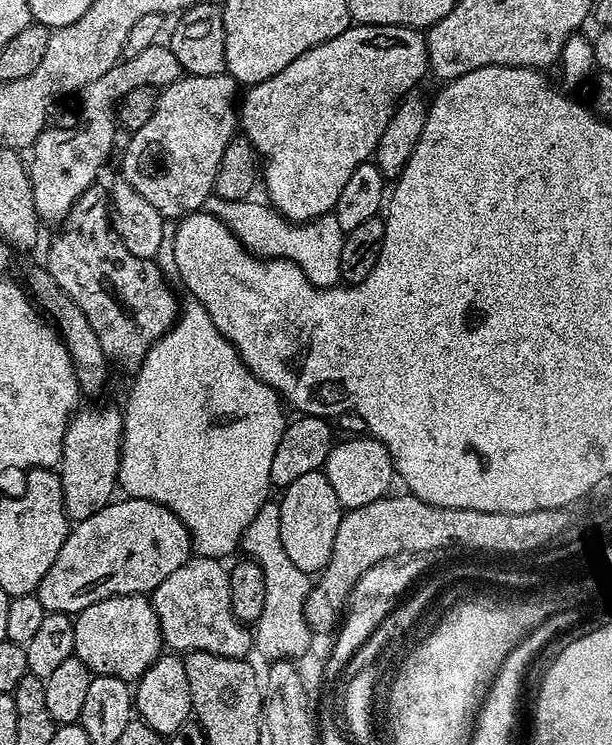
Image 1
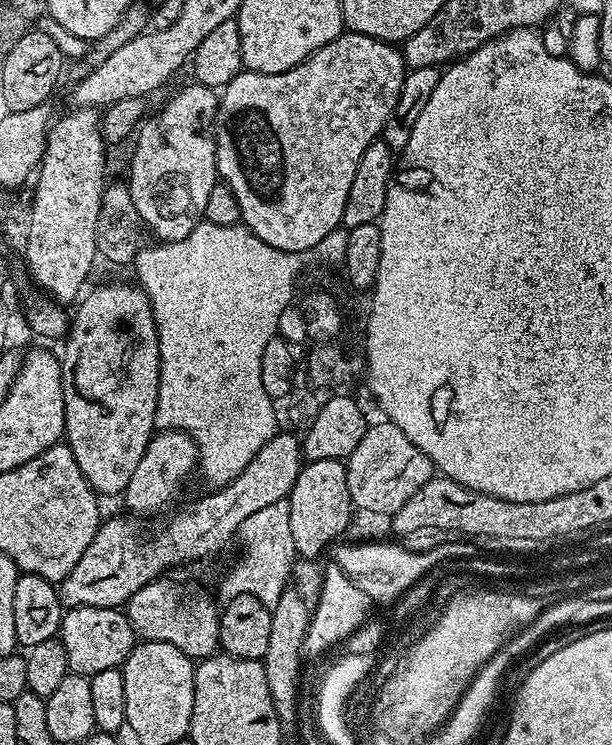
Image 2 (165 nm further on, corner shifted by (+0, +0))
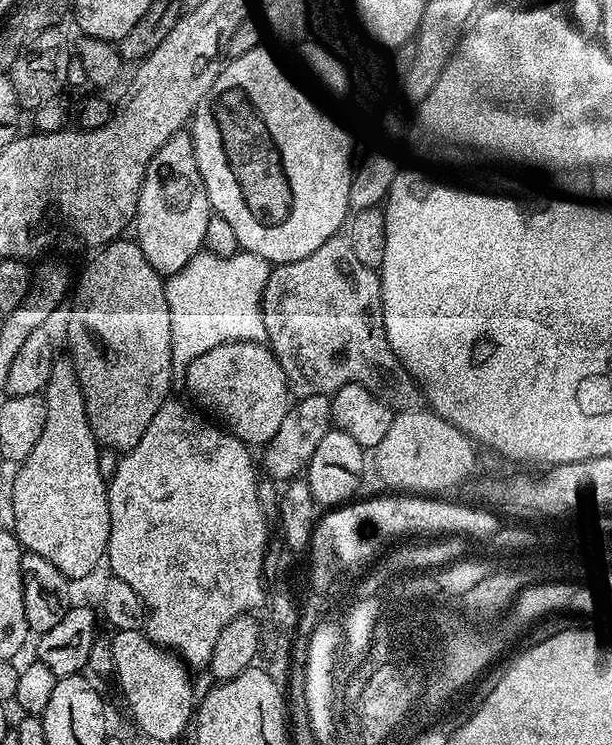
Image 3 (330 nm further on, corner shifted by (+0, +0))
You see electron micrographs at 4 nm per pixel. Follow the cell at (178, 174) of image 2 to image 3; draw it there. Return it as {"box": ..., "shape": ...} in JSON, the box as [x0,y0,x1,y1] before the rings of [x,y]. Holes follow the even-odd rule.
{"box":[134,134,213,278],"shape":[[[181,134],[170,138],[170,142],[166,142],[166,146],[158,150],[158,154],[154,154],[144,175],[142,190],[138,194],[134,239],[142,254],[146,254],[146,262],[150,262],[150,266],[154,266],[154,270],[165,278],[182,270],[204,248],[206,225],[210,223],[213,214],[206,186],[202,182],[202,174],[198,170],[198,158],[194,152],[191,135]]]}

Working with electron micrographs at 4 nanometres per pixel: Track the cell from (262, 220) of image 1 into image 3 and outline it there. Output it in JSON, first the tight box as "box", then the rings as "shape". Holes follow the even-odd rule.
{"box":[164,250,270,369],"shape":[[[202,250],[186,266],[167,277],[164,285],[166,306],[170,306],[170,346],[172,347],[172,367],[187,369],[202,354],[223,344],[234,344],[249,340],[254,344],[267,341],[264,321],[264,291],[268,281],[270,265],[261,256],[243,250],[230,258],[222,258],[213,252]]]}

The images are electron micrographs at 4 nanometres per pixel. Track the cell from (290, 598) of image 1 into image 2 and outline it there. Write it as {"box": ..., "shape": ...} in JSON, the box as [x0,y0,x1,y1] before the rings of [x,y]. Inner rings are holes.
{"box":[217,498,296,607],"shape":[[[287,498],[251,514],[239,527],[238,542],[242,544],[242,554],[228,574],[221,580],[217,599],[228,603],[243,591],[258,598],[268,607],[277,604],[285,589],[289,587],[292,569],[296,561],[296,547],[290,529],[290,506]],[[242,582],[242,584],[240,584]]]}

